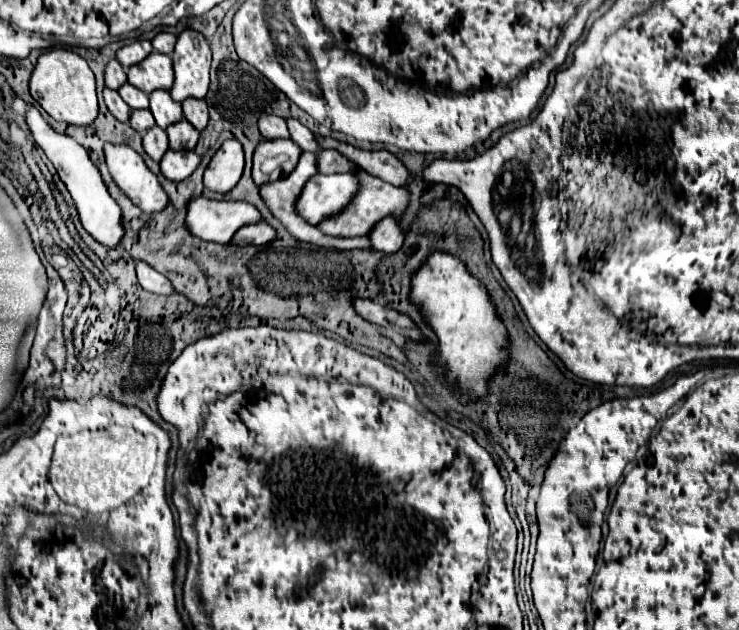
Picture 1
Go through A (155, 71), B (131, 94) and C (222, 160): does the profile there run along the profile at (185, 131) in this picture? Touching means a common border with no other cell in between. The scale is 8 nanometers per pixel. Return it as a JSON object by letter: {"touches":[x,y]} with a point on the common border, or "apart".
{"A":"apart","B":"apart","C":"apart"}

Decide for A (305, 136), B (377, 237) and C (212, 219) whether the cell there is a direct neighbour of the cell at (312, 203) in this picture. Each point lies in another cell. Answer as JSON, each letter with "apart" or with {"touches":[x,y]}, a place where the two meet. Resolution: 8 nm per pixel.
{"A":"apart","B":"apart","C":"apart"}

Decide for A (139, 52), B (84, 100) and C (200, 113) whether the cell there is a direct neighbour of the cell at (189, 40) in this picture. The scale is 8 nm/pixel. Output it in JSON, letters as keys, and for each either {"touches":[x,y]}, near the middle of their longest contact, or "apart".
{"A":"apart","B":"apart","C":{"touches":[192,97]}}

